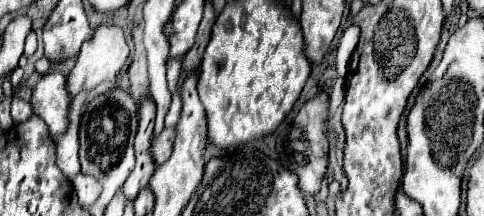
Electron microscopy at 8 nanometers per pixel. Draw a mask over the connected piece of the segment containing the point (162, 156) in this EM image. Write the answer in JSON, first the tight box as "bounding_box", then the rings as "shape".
{"bounding_box":[151,127,175,165],"shape":[[[167,127],[159,137],[153,139],[153,147],[151,147],[151,153],[153,153],[153,159],[157,165],[165,163],[169,157],[171,157],[171,147],[173,147],[173,137],[175,137],[175,127]]]}

